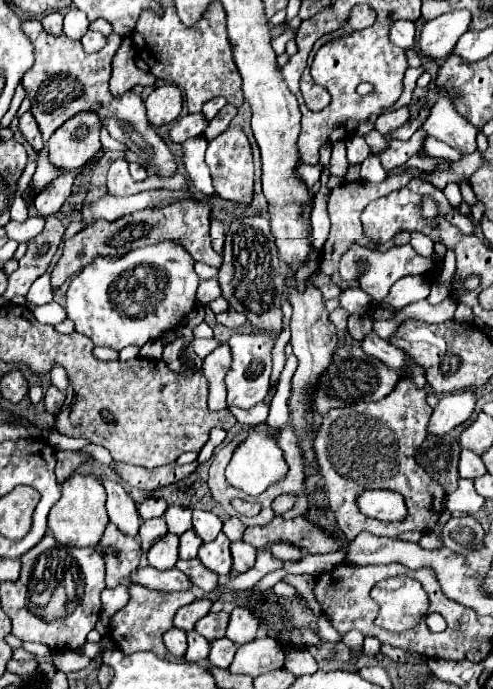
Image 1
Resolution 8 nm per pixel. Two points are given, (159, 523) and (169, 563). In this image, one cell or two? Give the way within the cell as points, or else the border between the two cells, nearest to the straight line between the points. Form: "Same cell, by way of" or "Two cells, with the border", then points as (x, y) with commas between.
Two cells, with the border (147, 553), (147, 551), (149, 551), (149, 549), (151, 549), (151, 547), (159, 539), (161, 539), (161, 537), (164, 537), (168, 532)

